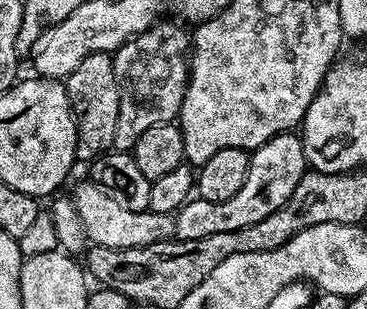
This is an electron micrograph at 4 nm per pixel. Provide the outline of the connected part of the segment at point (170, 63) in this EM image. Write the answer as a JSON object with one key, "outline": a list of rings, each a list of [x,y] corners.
{"outline":[[[161,20],[156,22],[154,25],[152,25],[149,29],[146,30],[145,33],[138,34],[137,37],[135,38],[130,38],[129,41],[126,42],[126,44],[122,45],[121,48],[117,51],[114,51],[113,57],[115,60],[115,75],[117,76],[117,84],[119,85],[119,111],[117,112],[117,132],[113,136],[113,147],[116,151],[119,152],[131,152],[134,151],[135,145],[137,144],[137,139],[144,134],[145,131],[148,130],[148,128],[153,128],[153,124],[161,124],[162,122],[168,121],[172,117],[173,111],[178,112],[179,109],[181,108],[181,104],[183,103],[183,97],[185,96],[185,92],[187,91],[187,71],[189,69],[189,53],[190,53],[190,33],[188,32],[188,29],[179,22],[170,20],[171,22],[163,22],[167,20]]]}

